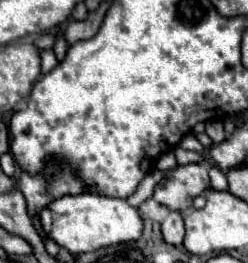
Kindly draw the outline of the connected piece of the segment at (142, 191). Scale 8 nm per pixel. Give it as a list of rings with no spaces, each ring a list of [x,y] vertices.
[[[160,170],[150,172],[150,174],[140,182],[138,190],[128,198],[128,204],[130,204],[130,206],[134,206],[134,208],[138,208],[142,202],[146,202],[146,200],[152,196],[154,186],[164,178],[164,174],[166,174],[166,172],[160,172]]]

